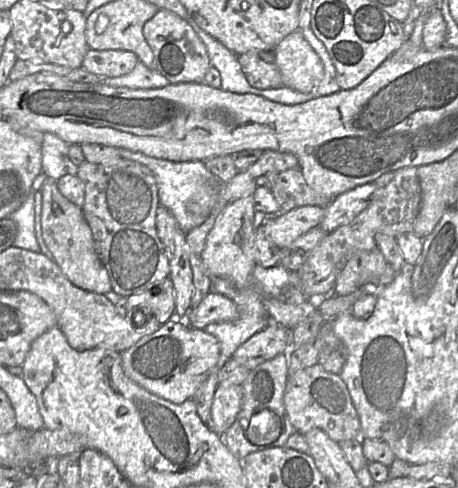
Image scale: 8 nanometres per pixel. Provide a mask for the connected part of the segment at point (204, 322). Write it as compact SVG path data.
M210 291L200 304L190 309L184 321L196 329L204 329L214 322L232 322L239 317L236 304L219 293Z

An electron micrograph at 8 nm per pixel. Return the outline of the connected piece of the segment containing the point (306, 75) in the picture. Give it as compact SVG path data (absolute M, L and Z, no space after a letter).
M299 29L288 34L273 53L284 87L302 93L315 91L324 75L323 65Z

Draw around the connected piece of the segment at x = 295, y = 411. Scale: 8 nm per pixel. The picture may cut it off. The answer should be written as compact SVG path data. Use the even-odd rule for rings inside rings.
M318 363L288 375L284 405L296 432L305 434L319 428L336 443L361 437L360 419L345 382L339 374L325 371Z

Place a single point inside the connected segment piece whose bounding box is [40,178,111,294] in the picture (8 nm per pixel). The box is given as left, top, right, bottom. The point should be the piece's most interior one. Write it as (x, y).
(67, 235)

